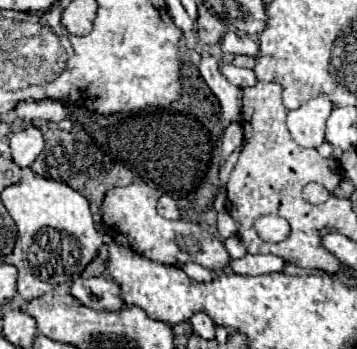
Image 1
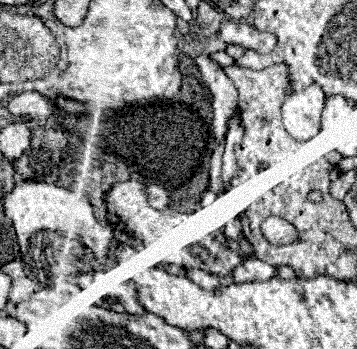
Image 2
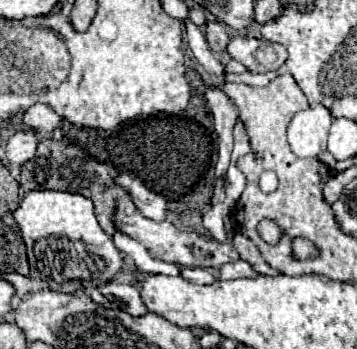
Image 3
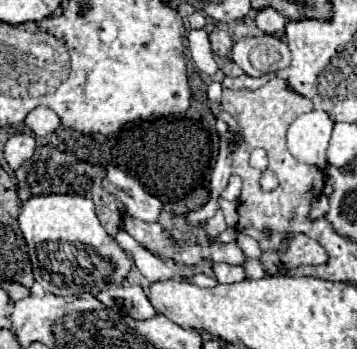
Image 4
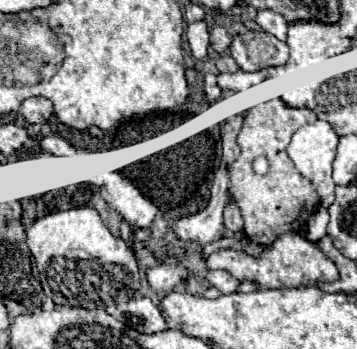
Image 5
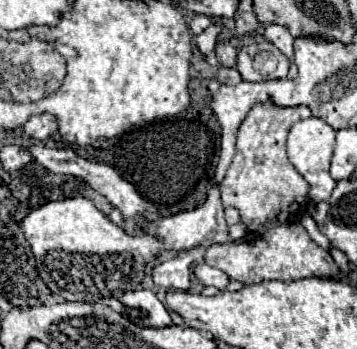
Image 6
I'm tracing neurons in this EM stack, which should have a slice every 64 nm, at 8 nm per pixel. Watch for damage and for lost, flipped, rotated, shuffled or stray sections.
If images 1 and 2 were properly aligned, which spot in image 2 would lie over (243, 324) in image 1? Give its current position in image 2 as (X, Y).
(252, 331)

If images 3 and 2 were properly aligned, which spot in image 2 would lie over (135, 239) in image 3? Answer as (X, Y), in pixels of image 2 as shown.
(133, 230)

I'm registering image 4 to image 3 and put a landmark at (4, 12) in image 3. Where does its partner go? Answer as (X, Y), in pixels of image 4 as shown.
(4, 12)

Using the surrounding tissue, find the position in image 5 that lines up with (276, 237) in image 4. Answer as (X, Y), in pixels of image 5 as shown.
(280, 245)

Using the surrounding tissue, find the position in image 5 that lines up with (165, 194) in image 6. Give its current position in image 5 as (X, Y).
(167, 198)

